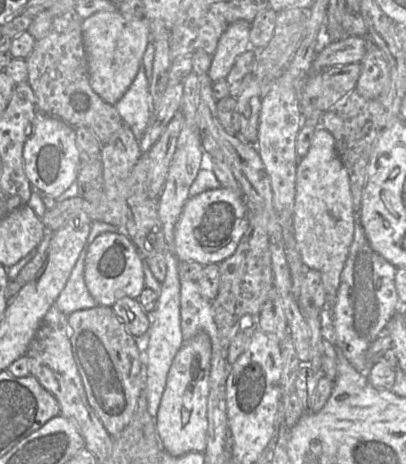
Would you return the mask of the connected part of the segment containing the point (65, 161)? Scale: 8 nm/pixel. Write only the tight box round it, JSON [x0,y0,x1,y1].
[23,112,80,198]

